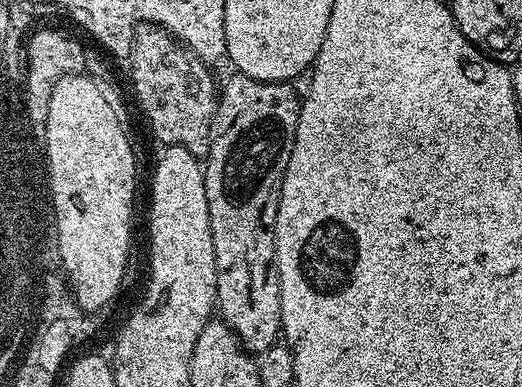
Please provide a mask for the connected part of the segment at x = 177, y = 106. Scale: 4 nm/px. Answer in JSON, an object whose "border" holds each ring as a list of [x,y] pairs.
{"border":[[[147,23],[136,29],[130,54],[132,91],[139,93],[146,111],[150,113],[149,129],[156,129],[158,137],[184,146],[195,153],[206,153],[210,145],[209,131],[216,113],[218,87],[198,55],[192,57],[180,49],[180,42],[165,29]]]}

